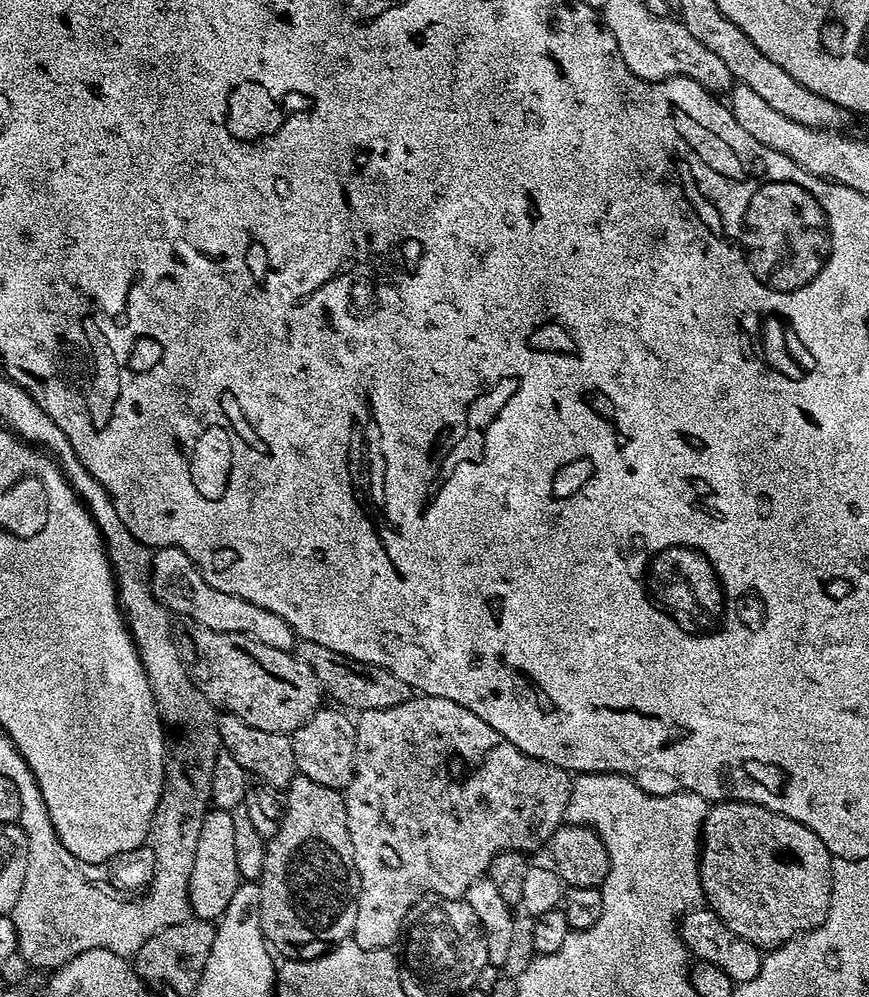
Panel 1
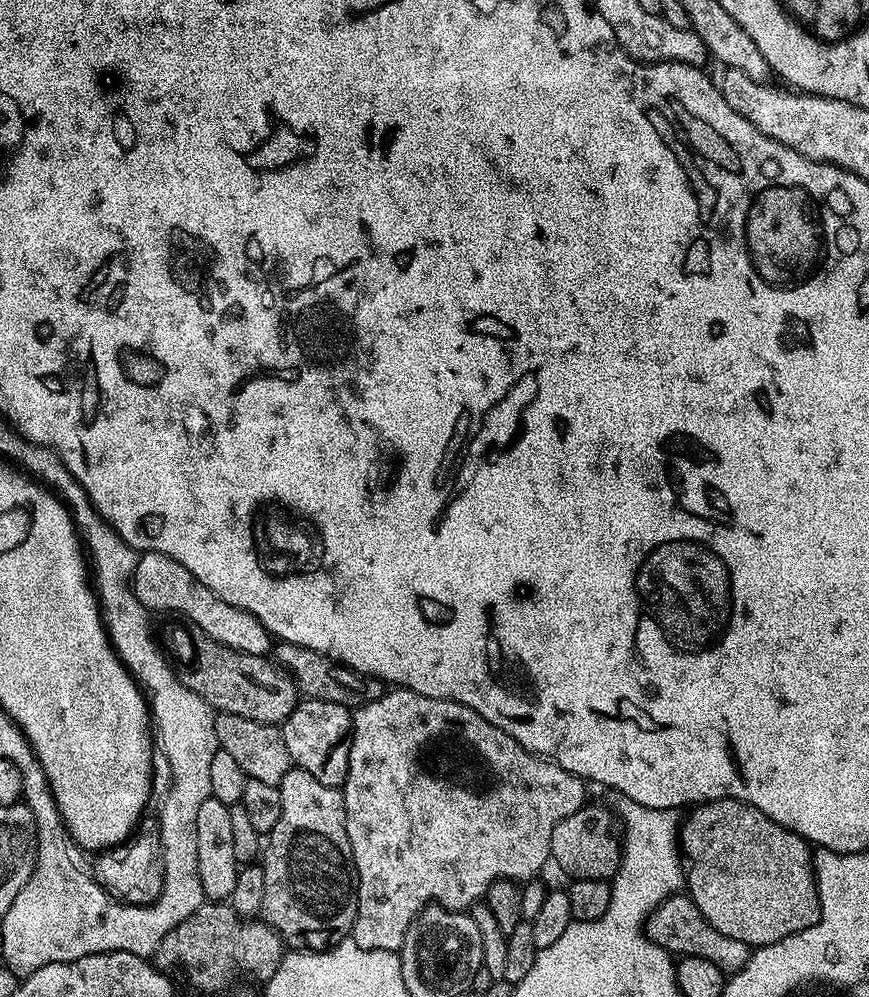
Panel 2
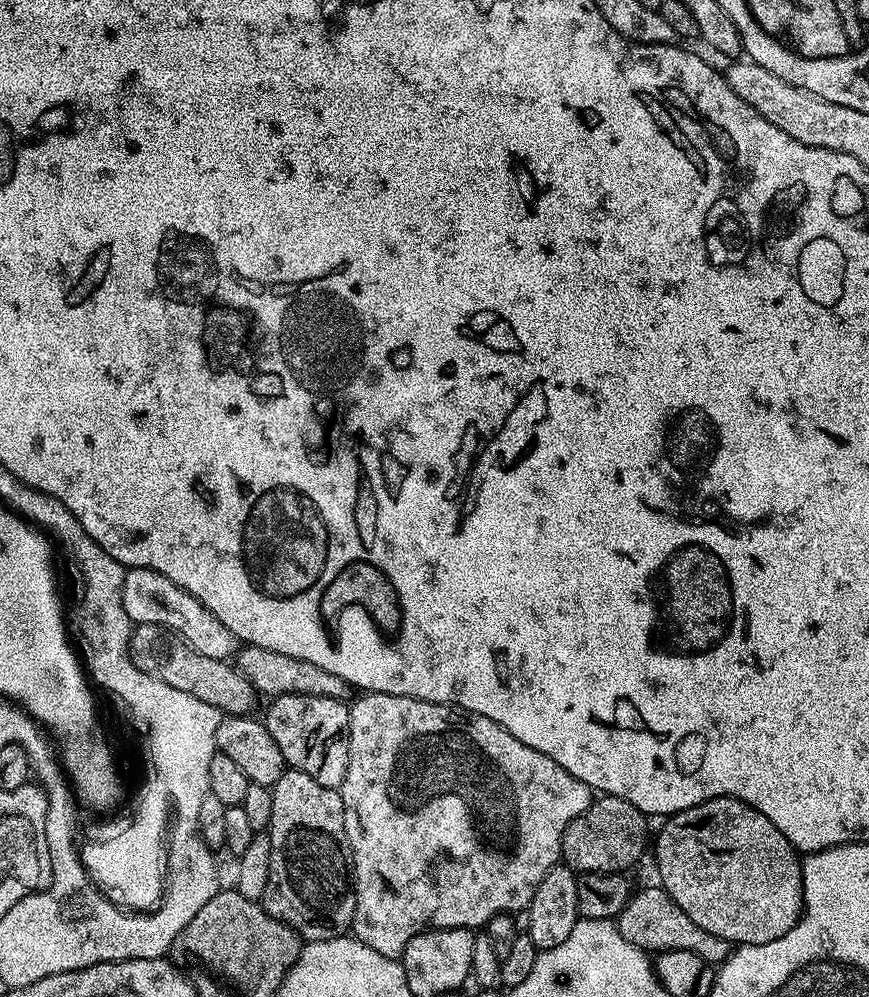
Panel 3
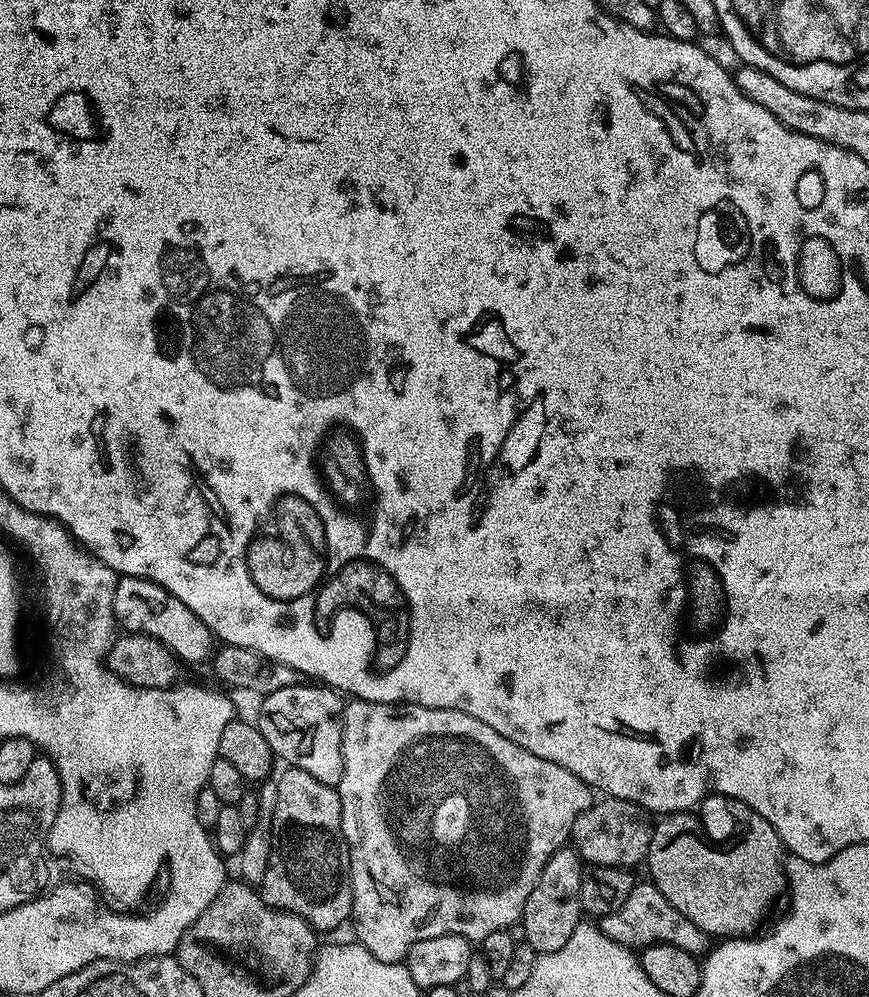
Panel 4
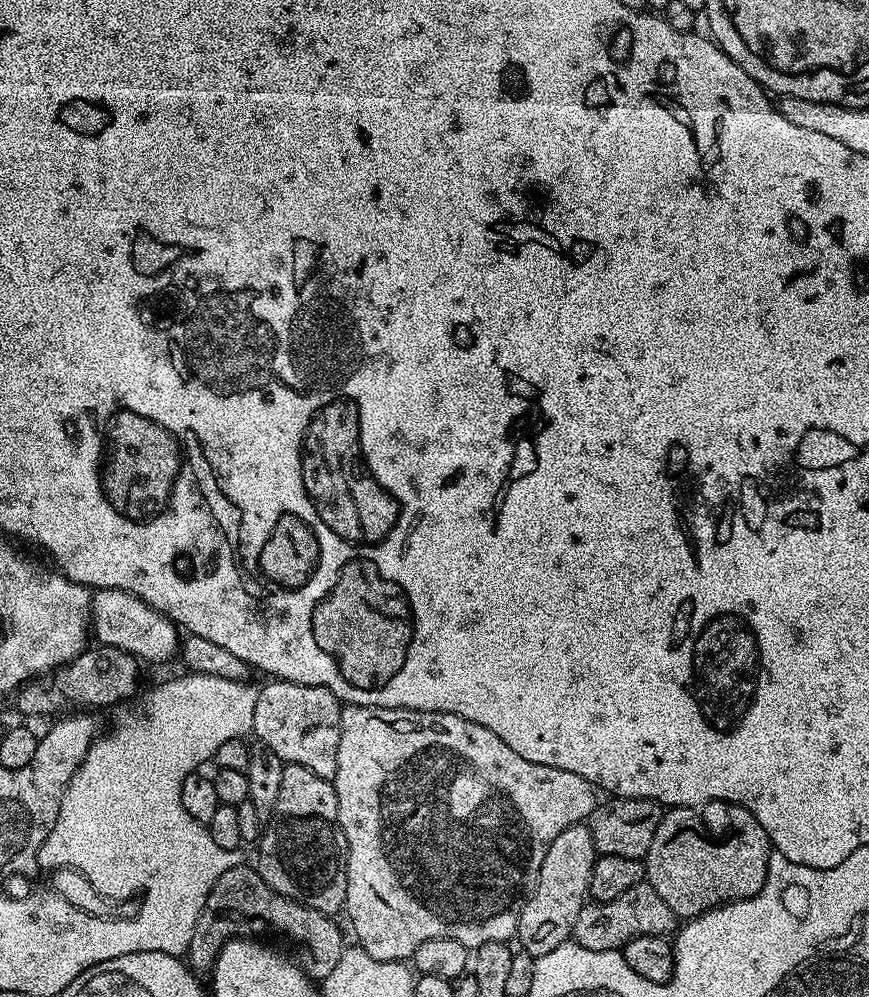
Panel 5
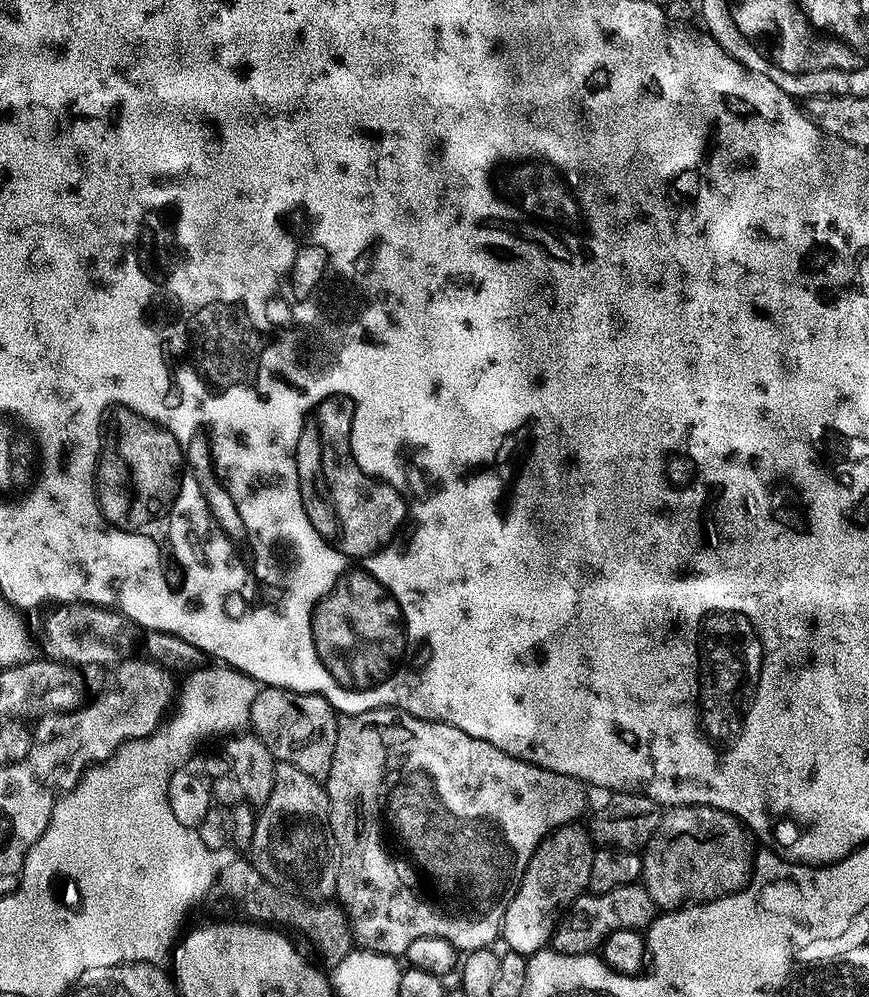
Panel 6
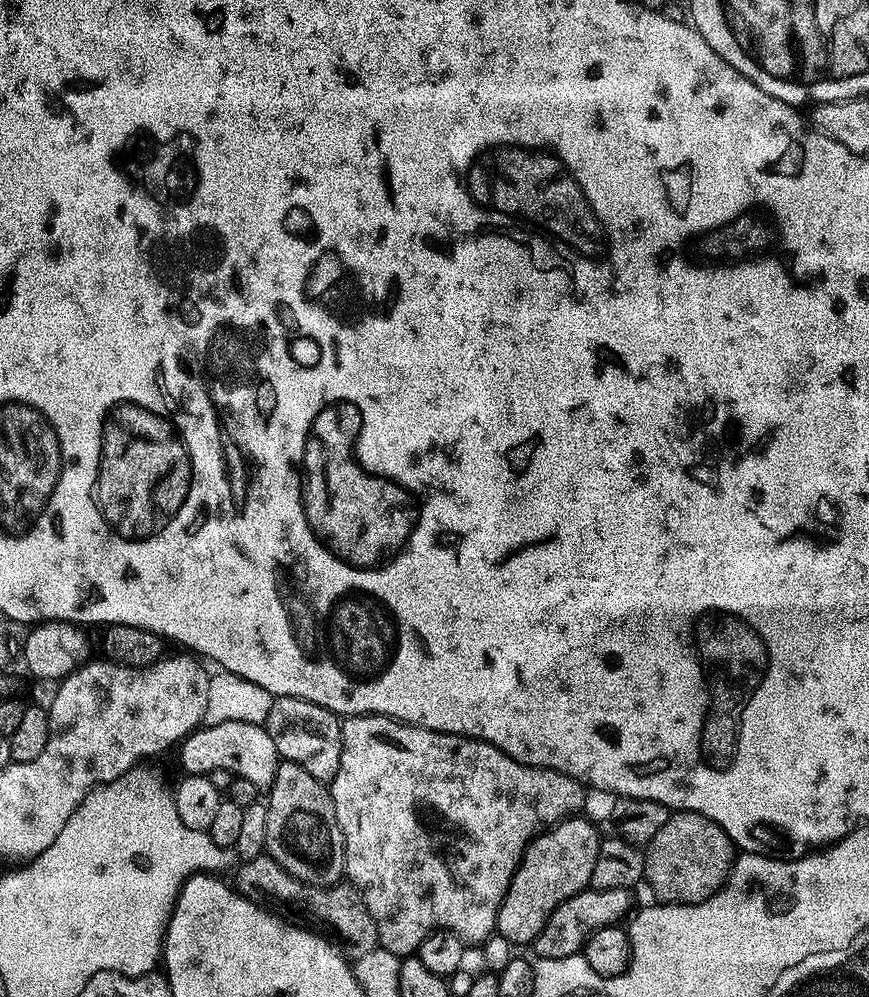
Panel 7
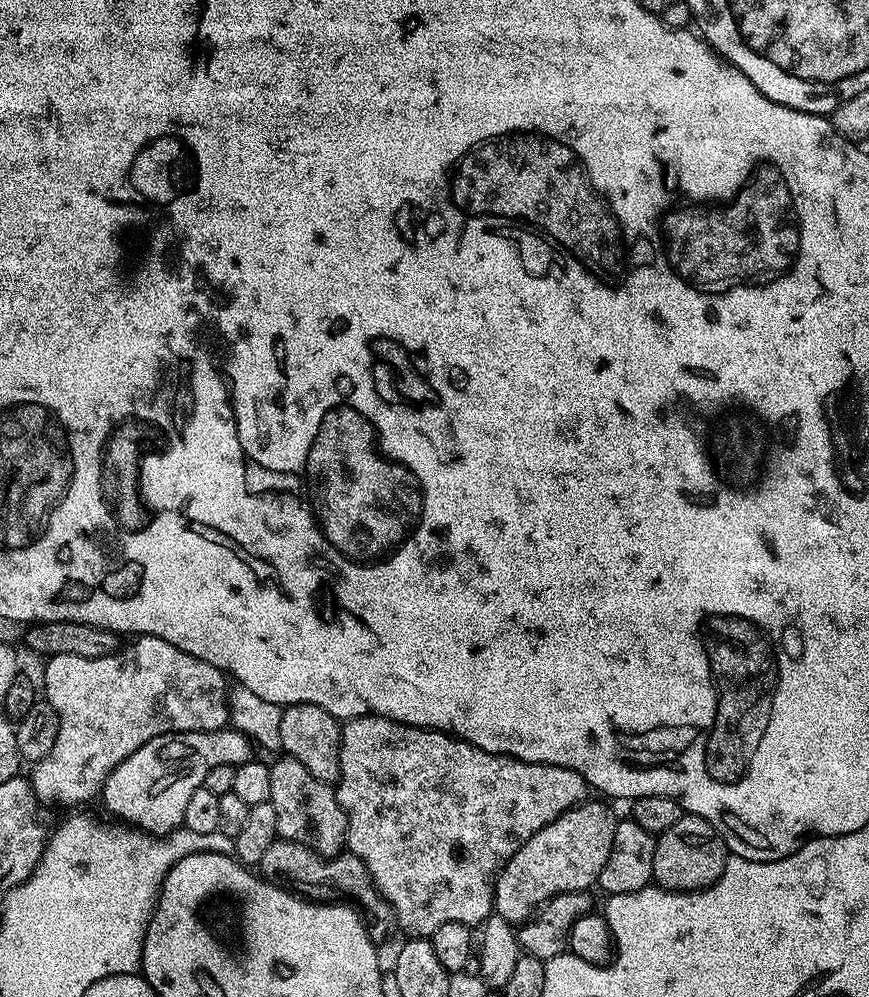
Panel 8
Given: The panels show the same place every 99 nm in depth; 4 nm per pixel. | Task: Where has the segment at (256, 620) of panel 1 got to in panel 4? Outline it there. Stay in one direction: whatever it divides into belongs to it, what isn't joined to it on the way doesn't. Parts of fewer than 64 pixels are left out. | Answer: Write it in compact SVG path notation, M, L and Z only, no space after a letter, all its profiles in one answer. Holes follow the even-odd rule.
M120 576L114 590L114 608L117 625L125 633L141 632L144 636L152 636L165 648L171 650L177 661L196 664L199 660L207 661L214 650L214 637L209 628L190 610L190 606L182 606L174 594L170 594L162 586L137 576Z

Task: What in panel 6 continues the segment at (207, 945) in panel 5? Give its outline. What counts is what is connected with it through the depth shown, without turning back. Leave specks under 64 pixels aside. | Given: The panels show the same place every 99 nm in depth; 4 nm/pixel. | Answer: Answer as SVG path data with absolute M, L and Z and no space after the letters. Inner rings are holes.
M237 858L222 870L218 881L219 890L226 899L233 900L245 912L241 913L249 921L263 922L268 926L283 926L285 929L297 928L298 931L305 932L309 942L316 944L317 950L329 960L329 965L336 965L354 950L352 925L350 918L342 918L342 913L345 912L343 907L334 910L334 902L313 902L303 895L285 890L277 881L262 875L251 859Z

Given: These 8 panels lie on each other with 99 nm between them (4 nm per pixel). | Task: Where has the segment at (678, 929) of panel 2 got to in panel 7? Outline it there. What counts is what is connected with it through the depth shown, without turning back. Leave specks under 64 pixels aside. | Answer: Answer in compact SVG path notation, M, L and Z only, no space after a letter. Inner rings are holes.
M589 886L583 892L566 898L566 902L562 902L562 906L558 906L554 914L546 918L546 926L542 926L542 930L532 939L531 955L536 960L557 960L577 955L598 929L619 925L633 911L632 895L633 893L626 888L598 890Z

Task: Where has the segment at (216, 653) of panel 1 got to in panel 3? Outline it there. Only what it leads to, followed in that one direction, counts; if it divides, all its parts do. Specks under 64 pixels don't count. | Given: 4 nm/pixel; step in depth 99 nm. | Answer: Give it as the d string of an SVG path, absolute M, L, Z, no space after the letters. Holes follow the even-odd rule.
M157 624L135 625L128 653L138 670L159 678L168 686L174 686L176 690L186 690L188 694L195 694L202 698L202 702L214 706L222 714L243 716L251 713L252 703L258 700L256 689L229 661L206 658L198 654L187 642Z

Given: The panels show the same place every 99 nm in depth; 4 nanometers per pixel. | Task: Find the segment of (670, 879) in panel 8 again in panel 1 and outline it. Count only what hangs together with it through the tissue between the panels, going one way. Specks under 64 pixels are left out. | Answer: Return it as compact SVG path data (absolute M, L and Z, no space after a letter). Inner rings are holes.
M721 800L709 807L700 837L699 891L711 908L738 938L746 938L755 948L781 948L789 940L803 937L824 924L832 897L832 861L822 838L802 822L786 818L745 800Z

